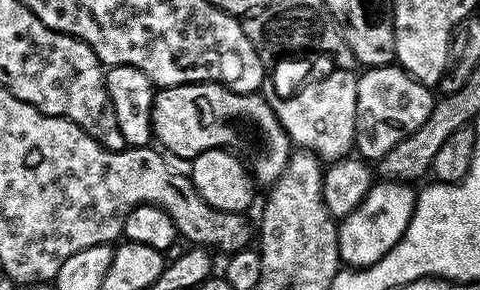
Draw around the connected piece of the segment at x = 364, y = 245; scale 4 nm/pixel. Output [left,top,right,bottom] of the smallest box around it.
[338,180,417,269]

